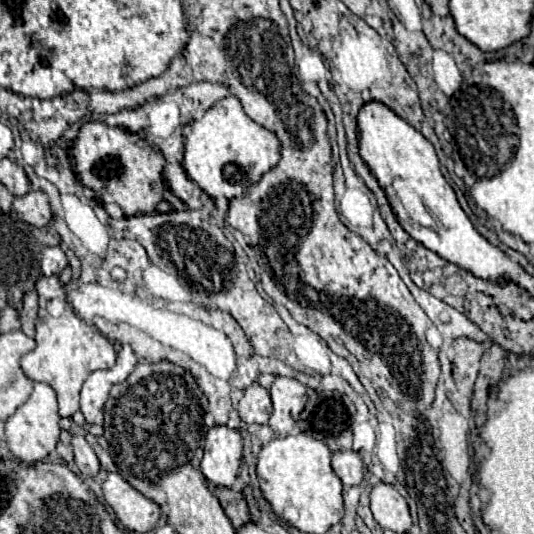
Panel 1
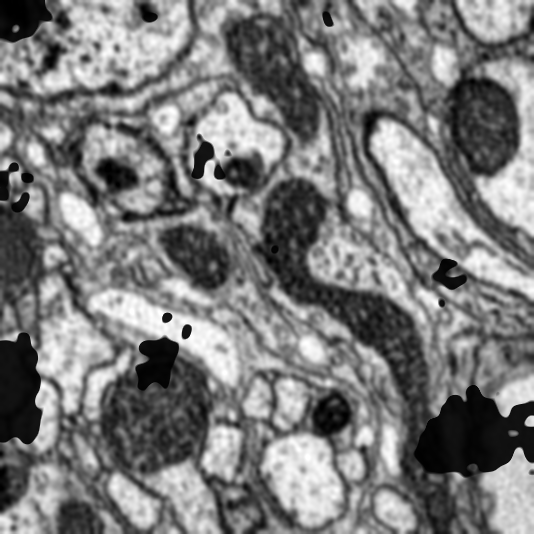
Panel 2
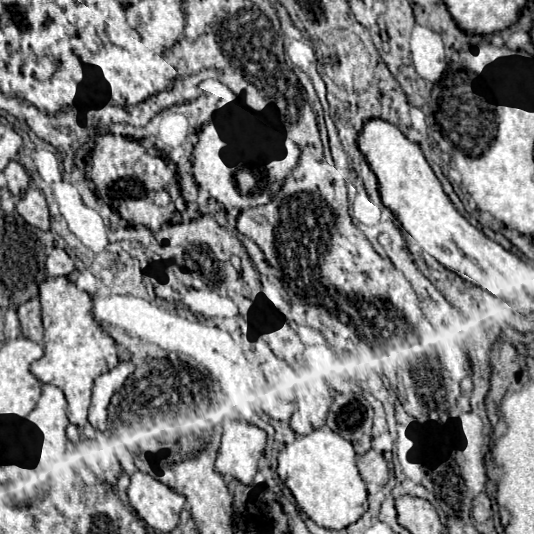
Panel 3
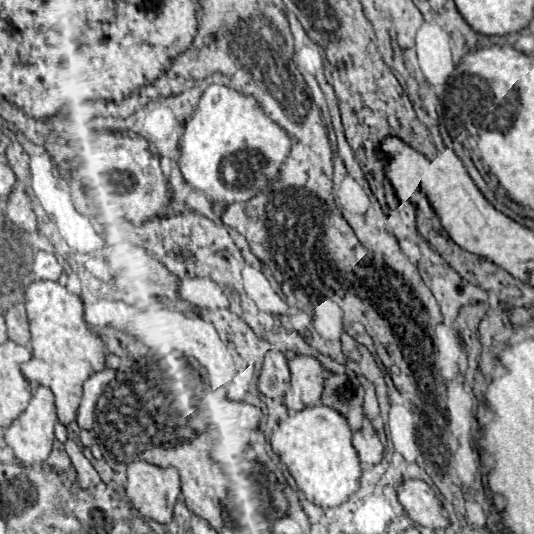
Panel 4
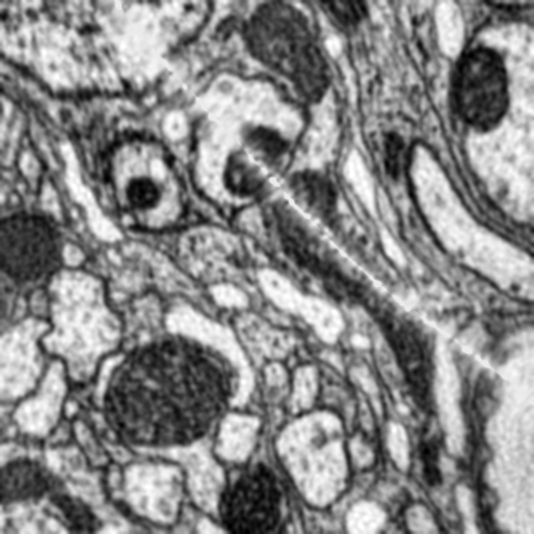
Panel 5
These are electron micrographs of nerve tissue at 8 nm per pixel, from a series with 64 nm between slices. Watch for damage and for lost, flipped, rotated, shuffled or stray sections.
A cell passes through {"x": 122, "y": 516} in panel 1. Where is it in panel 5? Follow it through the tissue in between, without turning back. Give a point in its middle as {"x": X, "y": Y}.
{"x": 155, "y": 483}

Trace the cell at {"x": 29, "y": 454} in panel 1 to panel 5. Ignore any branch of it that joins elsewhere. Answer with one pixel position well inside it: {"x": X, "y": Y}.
{"x": 39, "y": 413}

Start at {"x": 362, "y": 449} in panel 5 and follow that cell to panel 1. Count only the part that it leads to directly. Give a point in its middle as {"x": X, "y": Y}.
{"x": 348, "y": 466}

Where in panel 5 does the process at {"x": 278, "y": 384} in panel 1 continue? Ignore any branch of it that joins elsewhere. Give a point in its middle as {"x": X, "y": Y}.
{"x": 307, "y": 379}

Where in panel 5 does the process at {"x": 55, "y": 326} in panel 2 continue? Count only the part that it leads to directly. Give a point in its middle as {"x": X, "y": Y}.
{"x": 86, "y": 329}

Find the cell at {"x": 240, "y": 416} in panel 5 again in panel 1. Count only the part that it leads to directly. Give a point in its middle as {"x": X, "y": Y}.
{"x": 224, "y": 454}

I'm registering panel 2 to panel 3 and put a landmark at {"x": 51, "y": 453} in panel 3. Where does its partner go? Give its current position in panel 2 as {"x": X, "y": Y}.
{"x": 45, "y": 440}

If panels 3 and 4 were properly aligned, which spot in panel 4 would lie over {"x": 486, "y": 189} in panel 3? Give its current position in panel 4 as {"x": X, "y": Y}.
{"x": 511, "y": 179}

